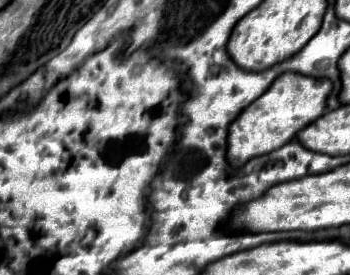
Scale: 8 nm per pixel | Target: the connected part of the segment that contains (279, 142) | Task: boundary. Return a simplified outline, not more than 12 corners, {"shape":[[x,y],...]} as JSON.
{"shape":[[279,75],[231,123],[227,163],[243,167],[319,119],[329,79]]}

